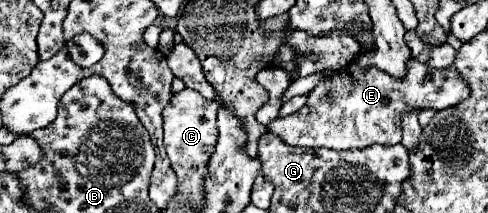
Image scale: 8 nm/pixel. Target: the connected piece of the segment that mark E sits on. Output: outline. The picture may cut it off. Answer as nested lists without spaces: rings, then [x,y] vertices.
[[[414,58],[406,62],[406,76],[402,80],[378,70],[376,66],[360,68],[350,60],[342,70],[322,76],[316,88],[310,90],[306,104],[284,118],[268,124],[268,130],[280,136],[290,146],[314,146],[330,150],[368,148],[372,144],[398,144],[402,140],[402,116],[412,110],[444,110],[456,106],[470,96],[468,84],[456,74],[454,66],[436,70]]]

